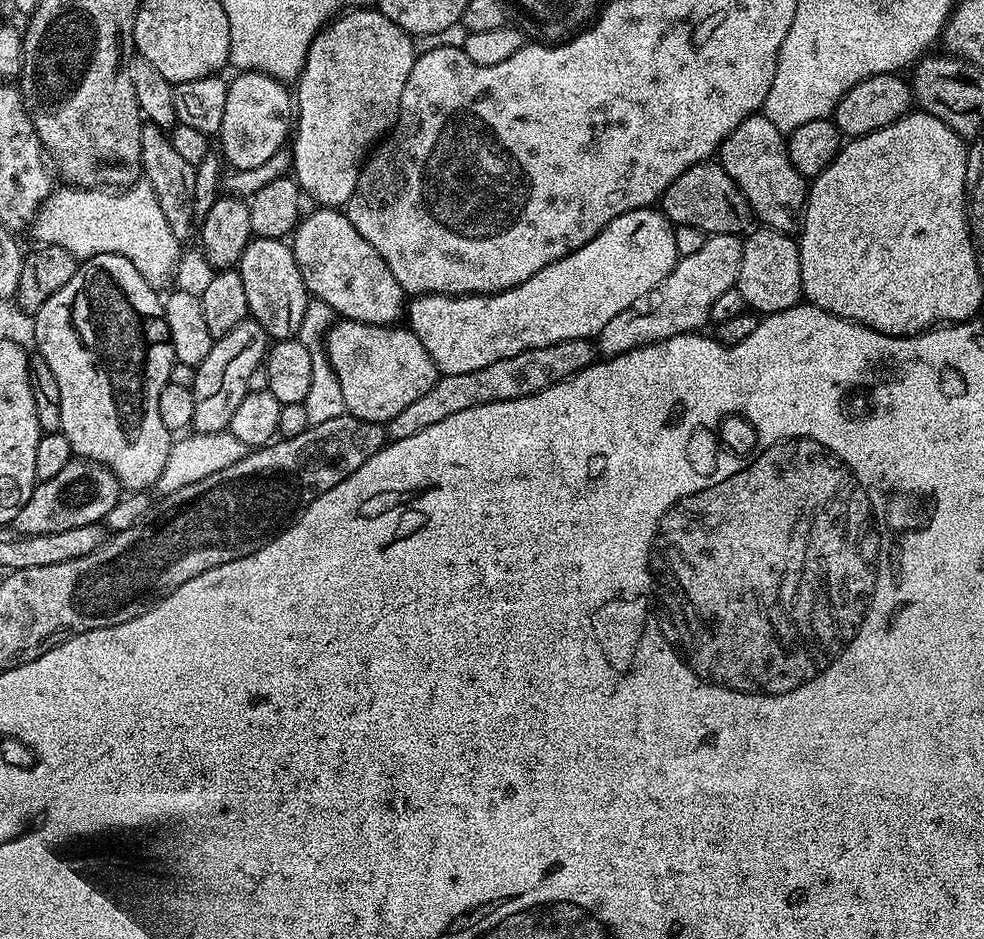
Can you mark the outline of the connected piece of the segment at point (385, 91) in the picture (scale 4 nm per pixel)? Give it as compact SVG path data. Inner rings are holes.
M372 6L345 11L321 28L306 54L304 68L295 85L297 88L294 88L291 171L307 199L309 196L317 200L315 203L322 208L340 210L347 205L358 186L360 170L370 149L396 127L402 90L406 90L406 78L410 78L417 55L413 37Z

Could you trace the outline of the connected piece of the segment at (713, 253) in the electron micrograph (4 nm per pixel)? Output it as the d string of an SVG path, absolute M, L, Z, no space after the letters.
M739 235L708 236L695 254L679 257L674 270L670 270L670 274L666 274L666 278L662 278L654 290L638 298L638 302L622 310L618 318L610 318L610 322L602 326L598 337L599 351L611 358L687 332L699 333L703 329L700 327L709 323L715 300L721 294L726 294L726 290L736 287L743 249L744 241Z

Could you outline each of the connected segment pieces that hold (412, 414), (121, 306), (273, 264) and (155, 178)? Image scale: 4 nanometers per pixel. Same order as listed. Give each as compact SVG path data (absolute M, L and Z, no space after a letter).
M574 338L490 362L490 366L482 366L482 370L470 370L470 374L441 375L434 386L430 386L430 390L422 394L422 398L415 400L411 406L406 406L402 414L388 421L387 439L394 441L411 438L413 434L418 434L418 430L426 430L426 426L434 426L434 422L442 422L442 418L450 418L450 414L470 410L470 406L537 396L542 390L568 380L571 376L577 376L582 369L591 366L597 356L597 345L591 339Z
M98 254L92 256L89 260L83 261L77 267L74 278L58 290L46 301L42 307L34 314L36 320L36 349L38 355L54 370L54 379L58 381L58 390L62 390L62 422L60 431L63 432L66 442L70 442L73 453L77 457L93 460L99 464L105 464L106 467L116 475L125 489L133 492L143 492L151 489L156 483L156 479L166 470L166 458L170 458L170 450L174 443L173 433L168 431L162 423L162 418L158 414L158 398L162 398L162 390L169 383L171 378L171 368L176 362L174 346L170 342L168 327L164 321L164 305L162 296L157 289L152 288L138 270L134 270L134 262L130 262L125 256L118 254Z
M261 236L249 240L238 271L242 278L242 287L246 289L249 317L258 321L273 341L299 337L302 318L306 318L310 293L302 282L291 243Z
M141 123L142 130L142 176L154 190L158 198L158 206L162 206L162 214L166 222L170 222L170 230L174 230L174 238L181 242L193 239L194 224L197 219L194 214L194 174L196 165L186 162L178 150L174 150L169 133L157 124Z

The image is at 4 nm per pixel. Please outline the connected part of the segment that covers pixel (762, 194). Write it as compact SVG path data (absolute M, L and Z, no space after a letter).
M762 114L747 116L738 126L738 130L731 132L720 144L718 162L724 167L726 174L730 174L730 178L734 178L738 190L742 190L746 202L752 207L753 217L761 225L773 228L775 232L789 234L795 233L799 229L804 214L804 204L808 200L810 184L805 176L798 174L798 170L794 170L794 166L790 162L785 133L780 132L778 126L774 126L774 122L770 122Z

